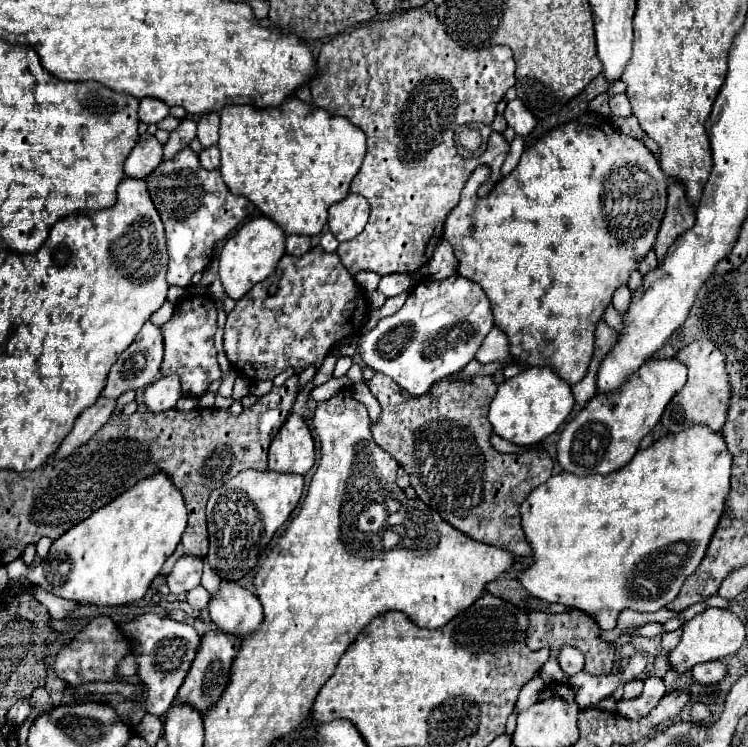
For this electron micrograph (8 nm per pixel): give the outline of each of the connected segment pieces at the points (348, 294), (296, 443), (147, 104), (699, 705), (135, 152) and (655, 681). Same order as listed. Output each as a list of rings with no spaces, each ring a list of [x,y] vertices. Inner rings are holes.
[[[316,245],[302,257],[284,255],[276,273],[272,273],[268,281],[256,285],[228,313],[224,325],[224,353],[230,365],[250,381],[272,381],[288,367],[294,367],[296,371],[306,369],[308,365],[320,367],[330,349],[334,349],[342,339],[358,333],[366,319],[366,307],[366,295],[360,291],[358,283],[344,269],[344,265],[340,265],[340,257],[336,253],[328,253]]]
[[[290,415],[268,449],[268,469],[306,475],[316,461],[314,439],[300,415]]]
[[[146,97],[146,99],[140,99],[138,117],[140,117],[142,123],[150,125],[150,123],[160,123],[168,115],[168,111],[170,111],[170,107],[164,101]]]
[[[698,699],[698,701],[694,701],[692,703],[692,711],[691,711],[691,716],[692,716],[692,722],[700,722],[705,719],[708,719],[712,713],[710,713],[710,709]]]
[[[144,133],[138,139],[138,145],[132,149],[124,163],[124,175],[132,179],[146,179],[162,159],[162,145],[154,135]]]
[[[656,675],[648,677],[644,681],[644,691],[642,691],[642,717],[646,717],[656,703],[660,701],[660,697],[664,697],[664,681]]]

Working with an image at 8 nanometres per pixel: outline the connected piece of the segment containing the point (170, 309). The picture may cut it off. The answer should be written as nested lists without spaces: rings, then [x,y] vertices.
[[[166,301],[166,303],[150,317],[150,321],[156,323],[156,325],[164,325],[164,321],[168,321],[168,319],[172,317],[172,313],[174,313],[174,305]]]

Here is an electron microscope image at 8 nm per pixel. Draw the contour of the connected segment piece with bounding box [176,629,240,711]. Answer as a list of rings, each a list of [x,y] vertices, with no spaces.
[[[220,629],[204,633],[200,637],[200,653],[196,653],[196,657],[192,661],[192,669],[188,671],[188,677],[184,679],[184,685],[180,687],[176,701],[180,701],[180,703],[186,701],[186,703],[194,705],[198,711],[204,711],[210,705],[214,705],[228,685],[230,665],[232,665],[232,659],[238,649],[240,649],[240,639],[232,637],[232,633],[220,633]]]

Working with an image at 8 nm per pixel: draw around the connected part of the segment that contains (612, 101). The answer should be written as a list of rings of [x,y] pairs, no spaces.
[[[618,93],[618,95],[612,95],[608,99],[608,105],[612,109],[614,115],[620,115],[620,117],[628,117],[632,111],[630,111],[630,103],[628,103],[628,97],[626,93]]]

